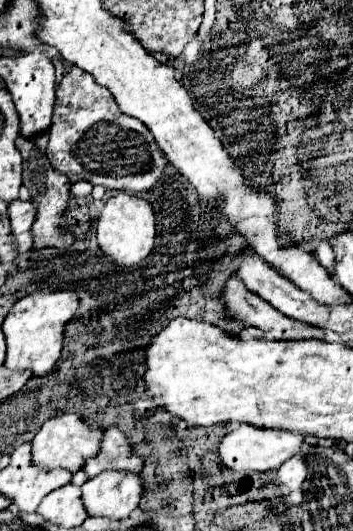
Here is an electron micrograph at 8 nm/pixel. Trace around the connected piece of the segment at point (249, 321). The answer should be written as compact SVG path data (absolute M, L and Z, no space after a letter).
M235 276L227 278L219 300L221 300L221 304L225 308L225 314L229 318L239 322L241 326L255 326L255 328L263 330L267 340L305 340L305 338L323 340L325 338L325 332L319 326L311 326L311 324L305 324L305 322L299 322L299 320L291 320L285 314L279 314L279 310L271 308L267 302L263 302L263 298L259 298L257 294L247 290L245 284Z

